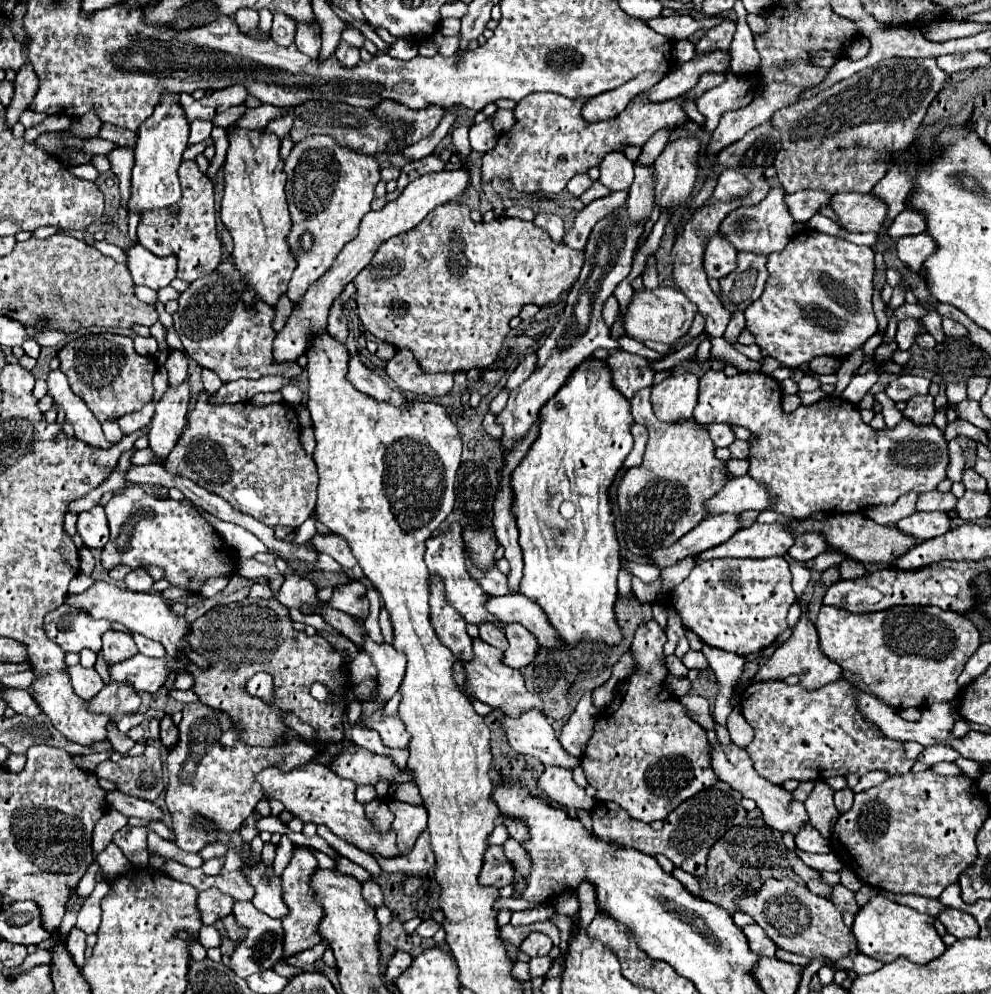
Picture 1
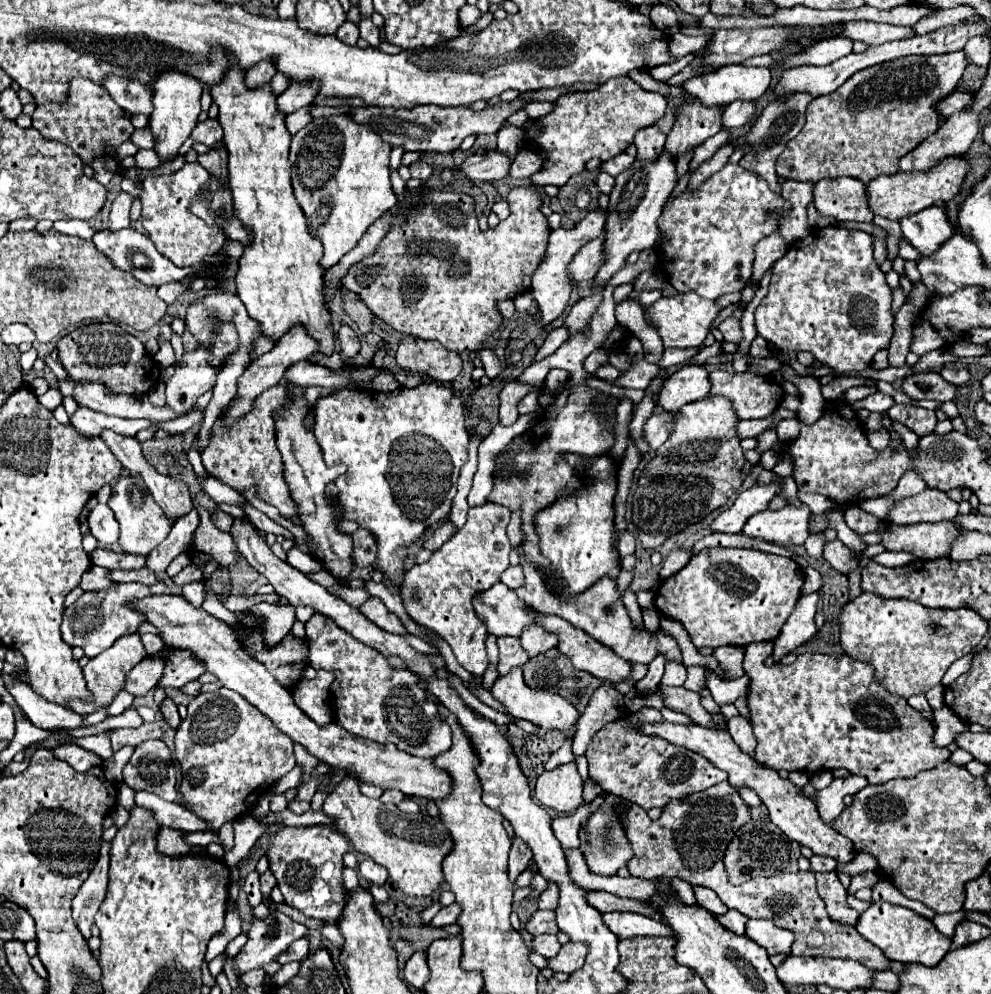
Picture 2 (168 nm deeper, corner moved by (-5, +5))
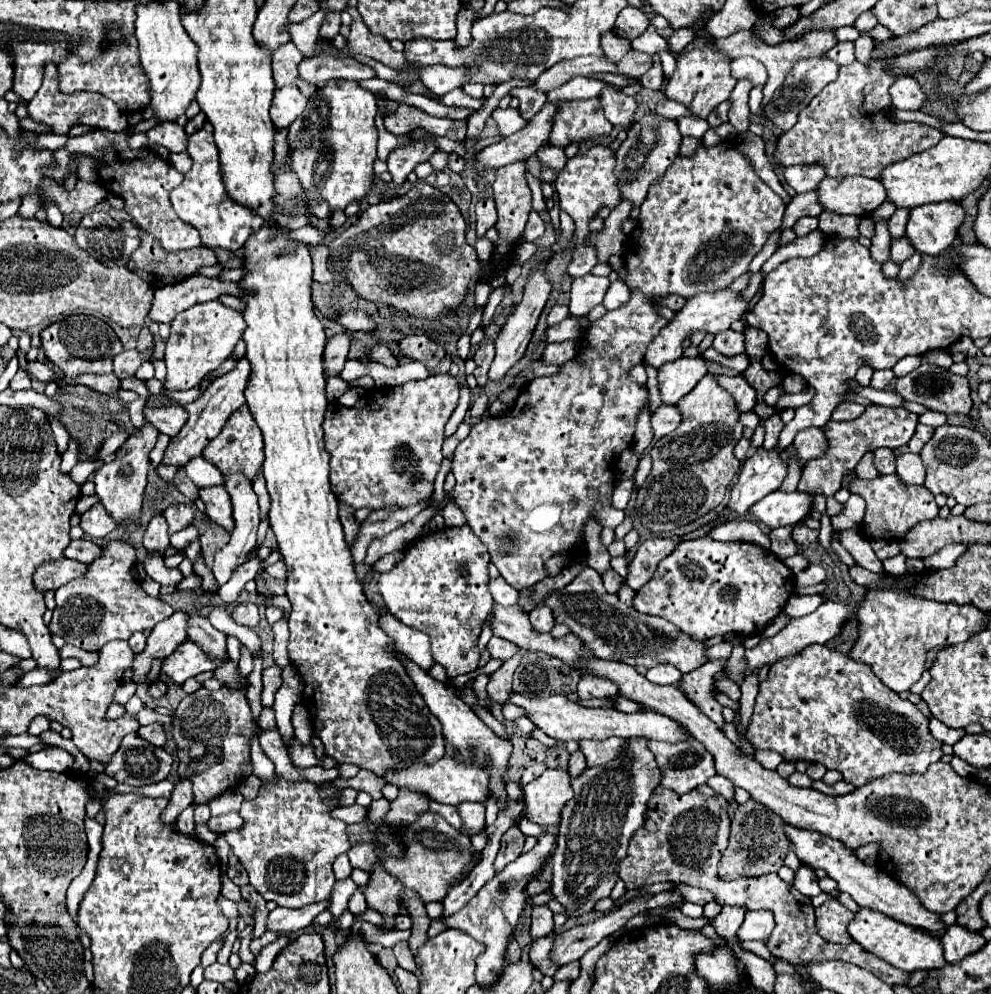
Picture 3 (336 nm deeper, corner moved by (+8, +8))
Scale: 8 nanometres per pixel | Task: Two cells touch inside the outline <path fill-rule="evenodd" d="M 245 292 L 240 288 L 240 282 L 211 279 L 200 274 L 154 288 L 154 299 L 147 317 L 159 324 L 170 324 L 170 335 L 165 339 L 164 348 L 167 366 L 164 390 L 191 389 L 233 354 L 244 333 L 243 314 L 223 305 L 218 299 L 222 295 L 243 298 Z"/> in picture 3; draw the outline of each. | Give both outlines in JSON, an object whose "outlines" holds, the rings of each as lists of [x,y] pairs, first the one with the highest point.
{"outlines":[[[[193,275],[176,283],[155,287],[147,317],[159,324],[170,324],[177,314],[197,303],[218,300],[222,295],[243,298],[245,292],[240,288],[240,282]]],[[[219,300],[197,303],[177,314],[170,323],[170,335],[165,339],[167,380],[164,390],[183,391],[198,385],[233,354],[237,343],[242,340],[244,328],[242,312],[223,305]]]]}

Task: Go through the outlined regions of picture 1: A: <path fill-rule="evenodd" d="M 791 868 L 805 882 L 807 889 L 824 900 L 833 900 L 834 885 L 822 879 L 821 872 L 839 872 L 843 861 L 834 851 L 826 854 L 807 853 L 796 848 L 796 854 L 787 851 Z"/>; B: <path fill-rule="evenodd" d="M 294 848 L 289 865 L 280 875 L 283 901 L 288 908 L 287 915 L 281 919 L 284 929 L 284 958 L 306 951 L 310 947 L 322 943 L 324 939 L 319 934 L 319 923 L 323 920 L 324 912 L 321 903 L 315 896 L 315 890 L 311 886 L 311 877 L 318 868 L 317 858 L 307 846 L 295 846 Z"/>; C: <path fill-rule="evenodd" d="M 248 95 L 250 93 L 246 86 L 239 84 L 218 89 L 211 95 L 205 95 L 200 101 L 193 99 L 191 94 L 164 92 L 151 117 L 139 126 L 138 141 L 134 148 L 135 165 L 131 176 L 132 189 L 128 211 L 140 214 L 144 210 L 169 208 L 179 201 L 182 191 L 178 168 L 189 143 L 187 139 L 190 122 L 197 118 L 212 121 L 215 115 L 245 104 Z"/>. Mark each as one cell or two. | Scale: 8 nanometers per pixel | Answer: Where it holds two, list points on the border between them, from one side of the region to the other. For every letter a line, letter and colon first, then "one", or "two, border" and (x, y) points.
A: two, border (795, 855), (808, 867), (820, 872)
B: one
C: two, border (180, 94), (180, 106), (190, 121)

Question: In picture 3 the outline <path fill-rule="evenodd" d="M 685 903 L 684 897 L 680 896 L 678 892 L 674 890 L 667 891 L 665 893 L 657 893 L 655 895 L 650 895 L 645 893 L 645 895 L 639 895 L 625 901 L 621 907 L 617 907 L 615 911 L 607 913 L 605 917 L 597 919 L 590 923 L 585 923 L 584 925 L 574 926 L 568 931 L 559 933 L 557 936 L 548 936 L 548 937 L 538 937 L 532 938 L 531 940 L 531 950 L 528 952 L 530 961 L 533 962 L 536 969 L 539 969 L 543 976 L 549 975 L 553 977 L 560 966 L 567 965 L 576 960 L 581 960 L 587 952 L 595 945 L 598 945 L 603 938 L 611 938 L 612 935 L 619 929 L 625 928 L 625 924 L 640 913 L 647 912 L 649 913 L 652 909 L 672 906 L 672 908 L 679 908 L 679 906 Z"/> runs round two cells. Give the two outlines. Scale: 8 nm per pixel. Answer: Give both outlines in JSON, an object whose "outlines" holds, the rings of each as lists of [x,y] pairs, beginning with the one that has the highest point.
{"outlines":[[[[674,890],[665,893],[657,893],[655,895],[645,893],[645,895],[639,895],[638,897],[629,899],[628,901],[625,901],[621,907],[617,907],[615,911],[607,913],[605,917],[601,917],[600,919],[597,919],[597,921],[593,921],[593,923],[590,922],[585,923],[584,925],[577,925],[568,931],[564,931],[563,933],[559,933],[559,935],[554,936],[552,961],[559,966],[563,966],[572,963],[573,961],[581,960],[585,954],[589,952],[592,947],[598,945],[603,938],[611,938],[616,931],[625,928],[625,924],[631,917],[633,918],[635,915],[639,915],[643,912],[649,913],[652,909],[659,907],[672,906],[672,908],[679,908],[682,903],[685,903],[684,897],[680,896],[678,892],[674,892]]],[[[554,936],[532,938],[531,950],[528,952],[530,961],[543,976],[553,977],[560,966],[552,961],[552,949],[554,947]]]]}

